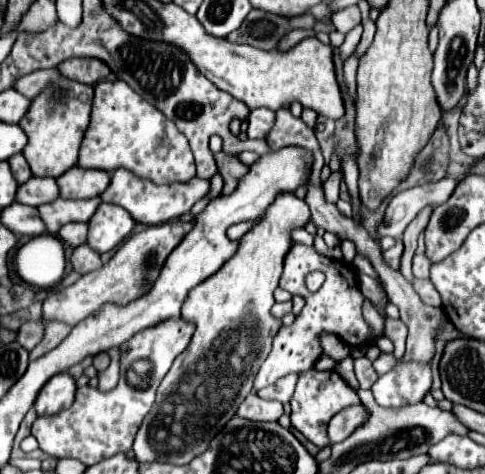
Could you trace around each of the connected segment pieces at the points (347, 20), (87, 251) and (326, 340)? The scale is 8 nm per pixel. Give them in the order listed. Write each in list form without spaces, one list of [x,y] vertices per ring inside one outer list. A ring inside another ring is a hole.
[[[348,7],[348,9],[342,9],[342,11],[334,13],[332,23],[334,23],[336,31],[348,33],[352,27],[356,27],[360,23],[360,9],[358,7]]]
[[[80,245],[74,249],[72,257],[72,267],[76,273],[84,275],[84,273],[90,273],[94,269],[100,269],[102,267],[102,261],[100,261],[100,253],[96,253],[94,249],[90,249],[88,245]]]
[[[322,335],[320,337],[320,343],[322,343],[322,349],[328,357],[332,357],[334,361],[342,361],[350,355],[350,347],[346,343],[342,343],[338,337],[334,335]]]

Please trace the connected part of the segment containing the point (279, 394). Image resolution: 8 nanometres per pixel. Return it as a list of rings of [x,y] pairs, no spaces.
[[[288,373],[284,377],[280,377],[274,385],[268,385],[268,387],[260,389],[258,395],[264,397],[264,399],[276,399],[280,403],[288,403],[292,393],[294,393],[296,379],[298,379],[298,373]]]

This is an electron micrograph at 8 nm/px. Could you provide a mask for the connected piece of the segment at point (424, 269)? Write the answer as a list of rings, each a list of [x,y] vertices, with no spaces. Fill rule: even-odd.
[[[416,255],[414,257],[414,263],[412,263],[412,273],[414,273],[414,277],[428,277],[428,273],[430,273],[430,261],[428,261],[428,257],[426,255]]]

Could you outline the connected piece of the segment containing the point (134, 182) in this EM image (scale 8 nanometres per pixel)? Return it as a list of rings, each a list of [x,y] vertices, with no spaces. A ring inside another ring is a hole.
[[[116,169],[112,173],[110,185],[106,187],[104,195],[100,195],[102,201],[106,203],[114,203],[124,207],[134,221],[144,223],[144,225],[158,225],[158,223],[166,223],[170,219],[178,219],[180,215],[188,213],[192,209],[192,205],[196,201],[200,201],[210,189],[210,181],[194,177],[188,183],[172,183],[172,185],[154,185],[146,179],[136,177],[132,171],[126,169]]]

